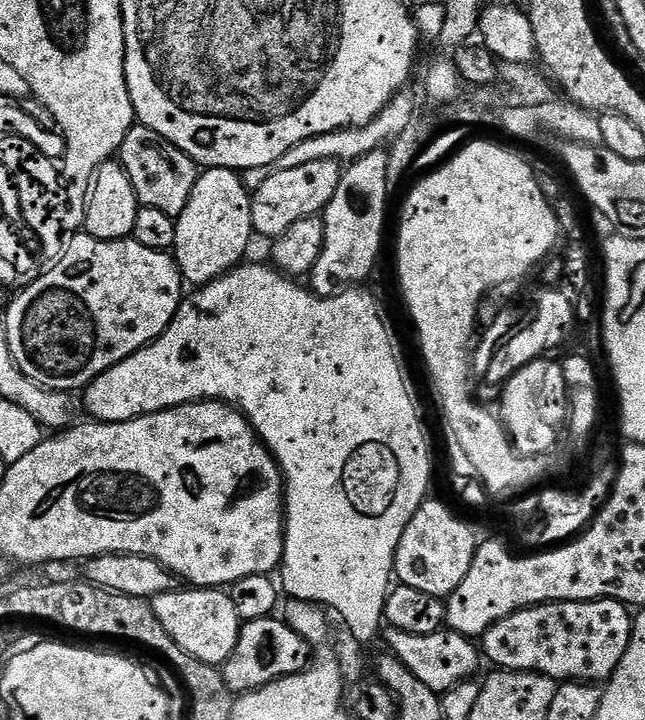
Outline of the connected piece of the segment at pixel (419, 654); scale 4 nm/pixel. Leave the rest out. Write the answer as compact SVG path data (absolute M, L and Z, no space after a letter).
M441 630L434 634L418 636L416 634L406 634L405 632L389 631L388 644L391 651L432 692L443 694L454 686L458 686L463 680L475 677L476 667L482 664L482 656L471 639L451 630Z

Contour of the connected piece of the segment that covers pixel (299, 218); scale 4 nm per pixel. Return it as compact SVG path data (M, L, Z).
M319 160L294 166L290 170L273 171L260 188L255 189L252 198L252 230L257 237L275 238L286 234L294 222L302 222L311 216L320 216L324 208L334 198L342 175L339 160Z

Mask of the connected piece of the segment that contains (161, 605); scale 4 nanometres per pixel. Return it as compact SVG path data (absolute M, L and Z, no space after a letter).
M196 588L188 591L192 592L177 590L155 597L151 601L154 614L166 630L166 634L174 638L179 648L200 660L222 666L228 661L230 654L234 654L234 646L238 646L242 627L231 595L214 588Z

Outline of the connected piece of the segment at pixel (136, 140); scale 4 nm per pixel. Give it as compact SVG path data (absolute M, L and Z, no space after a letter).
M135 124L123 140L118 159L126 170L127 177L130 178L143 207L161 210L164 214L170 214L173 219L180 216L182 210L186 208L186 202L200 173L198 166L184 151L178 150L156 131Z

